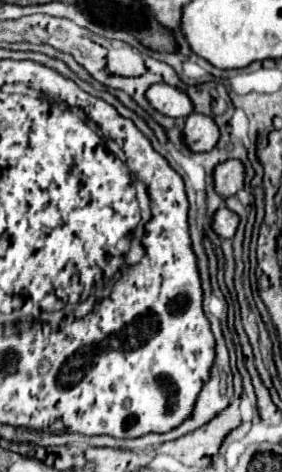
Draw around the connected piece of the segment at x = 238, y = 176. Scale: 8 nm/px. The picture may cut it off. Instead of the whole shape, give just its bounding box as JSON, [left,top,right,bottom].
[214,159,246,197]

